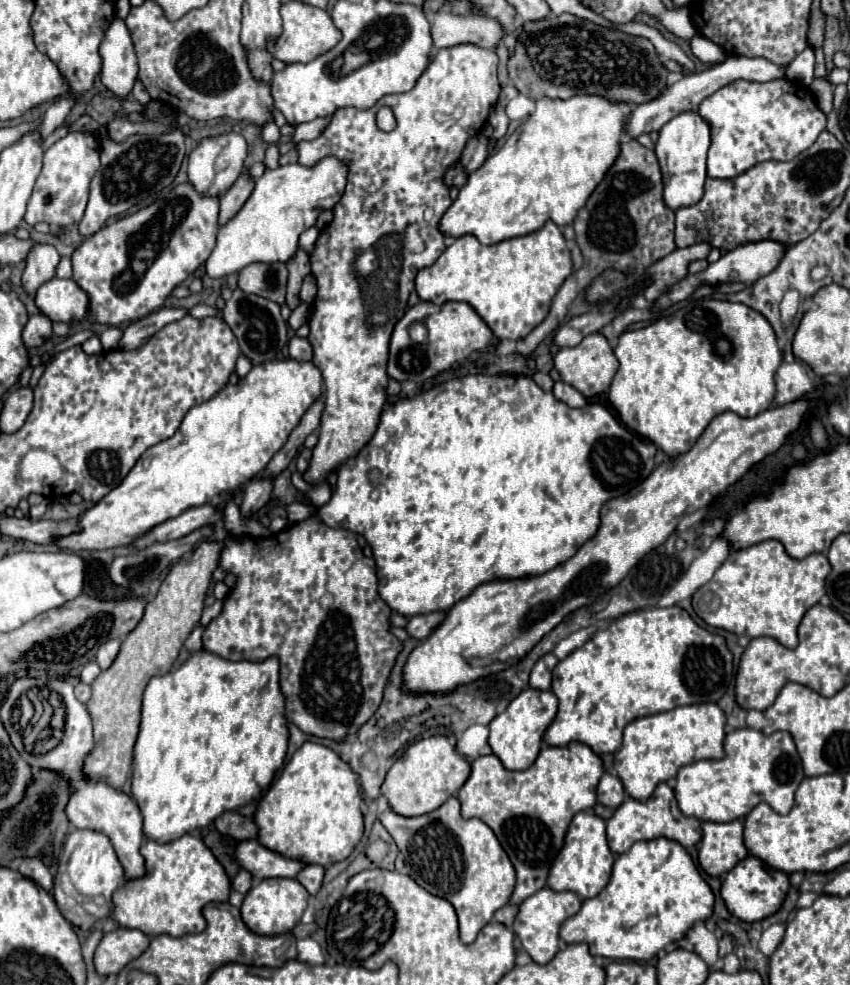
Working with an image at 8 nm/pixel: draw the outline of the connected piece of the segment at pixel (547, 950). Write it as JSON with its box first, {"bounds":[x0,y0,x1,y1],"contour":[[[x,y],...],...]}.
{"bounds":[513,887,581,965],"contour":[[[543,887],[541,891],[537,891],[535,895],[531,895],[529,899],[525,899],[521,903],[519,915],[513,923],[513,931],[535,963],[539,963],[539,965],[549,963],[557,955],[557,951],[559,951],[559,927],[563,921],[573,917],[579,911],[579,907],[581,907],[581,899],[573,891],[557,893],[549,887]]]}

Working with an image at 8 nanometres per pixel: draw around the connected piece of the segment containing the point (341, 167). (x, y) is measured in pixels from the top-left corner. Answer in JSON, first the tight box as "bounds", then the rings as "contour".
{"bounds":[205,157,347,279],"contour":[[[325,157],[315,167],[293,163],[267,169],[255,181],[255,189],[241,211],[221,227],[217,245],[205,263],[207,275],[211,279],[221,279],[257,261],[289,261],[297,251],[299,235],[315,225],[321,211],[331,209],[341,199],[345,183],[347,167],[335,157]]]}

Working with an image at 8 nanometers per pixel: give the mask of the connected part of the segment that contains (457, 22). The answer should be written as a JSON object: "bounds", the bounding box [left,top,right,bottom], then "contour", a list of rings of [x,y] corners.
{"bounds":[431,7,503,49],"contour":[[[443,7],[431,21],[431,37],[435,49],[461,43],[493,49],[503,37],[503,31],[495,19],[483,19],[481,15],[453,15],[449,7]]]}

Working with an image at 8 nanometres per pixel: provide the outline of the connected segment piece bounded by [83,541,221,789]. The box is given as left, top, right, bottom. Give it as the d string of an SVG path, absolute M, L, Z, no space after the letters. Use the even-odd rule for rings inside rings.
M203 541L191 559L181 559L171 567L169 575L159 587L157 597L147 603L143 619L121 643L113 665L101 671L93 681L91 699L85 703L93 721L95 739L95 745L83 763L83 775L87 781L103 781L115 789L121 789L127 781L133 761L133 745L139 733L143 689L151 677L171 671L185 639L199 623L205 591L211 583L213 571L219 565L219 551L221 543Z

